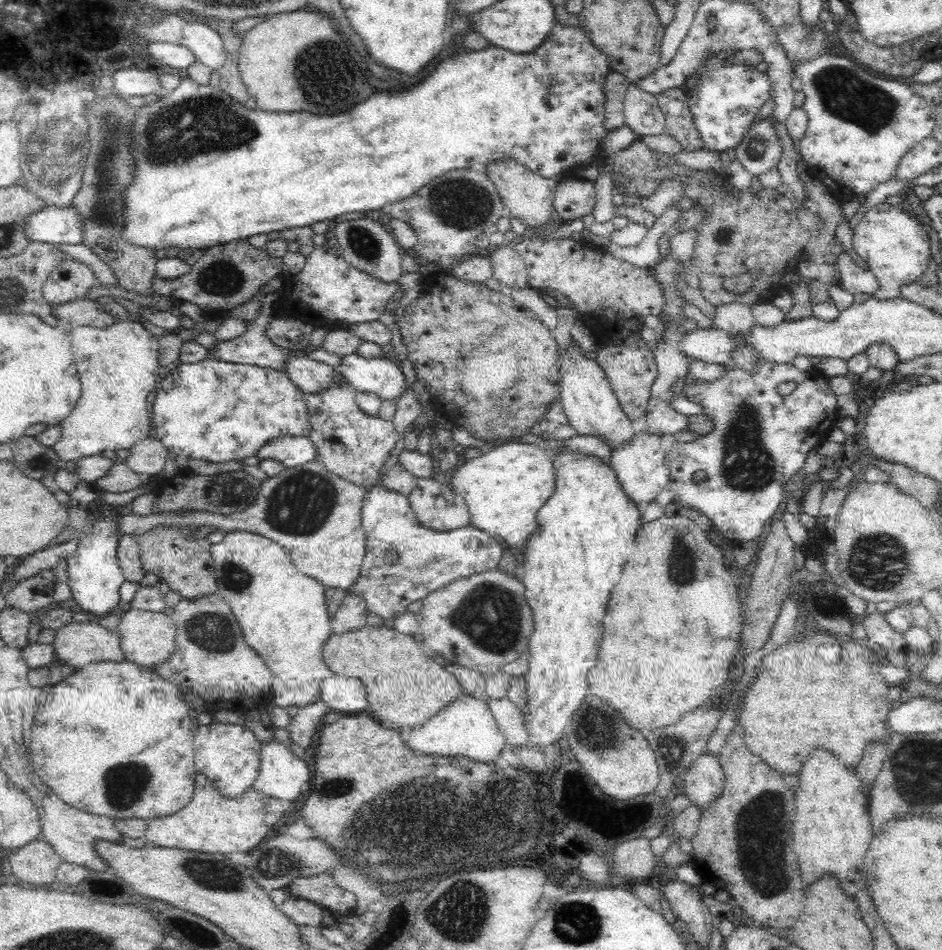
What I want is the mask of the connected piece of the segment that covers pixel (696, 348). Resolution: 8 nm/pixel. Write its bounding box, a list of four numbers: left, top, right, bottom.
[680,329,737,364]

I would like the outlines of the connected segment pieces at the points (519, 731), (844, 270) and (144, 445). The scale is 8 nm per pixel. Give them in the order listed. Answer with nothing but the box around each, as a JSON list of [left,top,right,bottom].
[[484,696,529,747],[838,253,878,295],[124,436,169,478]]

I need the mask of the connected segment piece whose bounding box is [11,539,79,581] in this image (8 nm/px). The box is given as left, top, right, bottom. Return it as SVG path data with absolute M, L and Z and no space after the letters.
M72 539L62 544L51 544L46 549L34 554L27 555L22 560L22 564L12 570L12 579L26 580L30 576L38 575L44 568L54 568L60 560L66 560L77 548L79 539Z

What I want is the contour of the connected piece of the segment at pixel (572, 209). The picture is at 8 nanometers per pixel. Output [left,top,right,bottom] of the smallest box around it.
[554,176,595,222]

